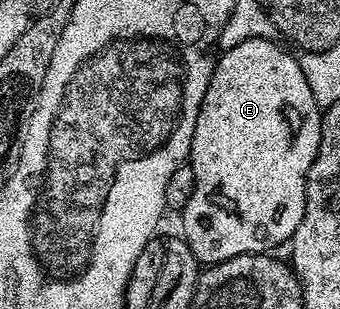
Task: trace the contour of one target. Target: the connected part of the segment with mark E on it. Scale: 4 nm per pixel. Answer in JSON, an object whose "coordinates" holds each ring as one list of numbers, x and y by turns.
{"coordinates":[[253,38,244,40,244,44,236,44,236,48,228,48,217,55,214,71,208,84,208,92,204,92,204,100,198,109,196,116,196,128,192,132,192,144,190,145,190,157,188,165,194,173,194,191,188,200,188,204,182,207,182,230,186,243,192,248,199,263,213,264,223,262,236,256,245,254,264,254,273,251,273,246,289,243,294,237,296,228,300,228,300,220,304,216,304,204,306,203,306,177,308,168,312,168,312,160,320,148,322,139,322,116,316,96,312,96,312,88,308,88,308,80,302,71,301,61,293,58,286,50,277,46,277,41,267,38]]}

